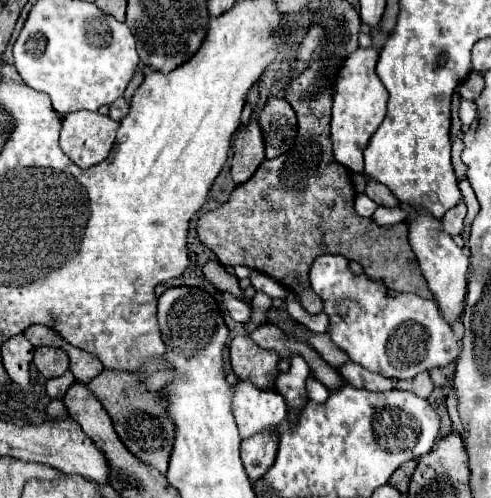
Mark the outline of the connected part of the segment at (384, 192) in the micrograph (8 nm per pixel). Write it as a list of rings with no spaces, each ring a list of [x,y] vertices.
[[[367,178],[365,194],[367,194],[369,198],[373,198],[379,206],[389,206],[389,208],[399,206],[399,202],[395,200],[395,196],[391,196],[391,192],[389,192],[381,182],[377,182],[377,180],[373,180],[373,178]]]

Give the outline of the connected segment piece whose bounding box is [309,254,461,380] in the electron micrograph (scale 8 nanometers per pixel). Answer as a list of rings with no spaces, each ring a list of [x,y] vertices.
[[[325,254],[319,256],[309,270],[309,284],[311,290],[323,300],[323,312],[329,316],[327,334],[331,340],[349,354],[349,358],[363,368],[383,374],[393,380],[415,378],[417,374],[447,366],[451,360],[459,356],[459,340],[453,334],[451,326],[439,314],[437,302],[425,299],[413,293],[400,293],[395,297],[387,296],[387,286],[381,280],[373,280],[365,274],[353,274],[349,268],[349,260],[339,254]]]

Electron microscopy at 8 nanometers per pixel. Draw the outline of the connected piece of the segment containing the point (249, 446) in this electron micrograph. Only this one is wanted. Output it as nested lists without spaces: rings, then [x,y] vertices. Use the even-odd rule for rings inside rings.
[[[261,432],[241,442],[241,460],[251,482],[259,480],[273,464],[277,456],[277,436],[273,432]]]

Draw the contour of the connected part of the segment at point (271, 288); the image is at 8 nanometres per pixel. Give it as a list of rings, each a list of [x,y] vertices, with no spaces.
[[[253,270],[253,276],[251,276],[251,284],[253,284],[255,290],[265,292],[265,294],[271,296],[271,298],[281,298],[281,300],[285,300],[285,296],[287,296],[287,290],[285,290],[281,284],[277,284],[273,278],[269,278],[269,276],[265,276],[265,274],[259,274],[259,272],[255,272],[255,270]]]

